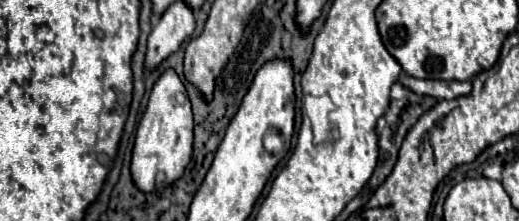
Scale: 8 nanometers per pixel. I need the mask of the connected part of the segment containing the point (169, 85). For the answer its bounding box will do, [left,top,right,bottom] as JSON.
[131,69,193,193]

